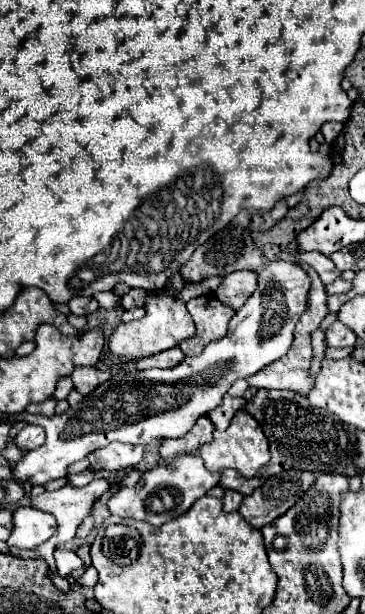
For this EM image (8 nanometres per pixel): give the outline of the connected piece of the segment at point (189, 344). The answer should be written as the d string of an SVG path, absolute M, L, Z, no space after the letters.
M212 293L190 299L186 307L196 323L196 335L184 339L178 347L184 351L184 355L198 355L208 343L226 335L234 309L220 303Z

